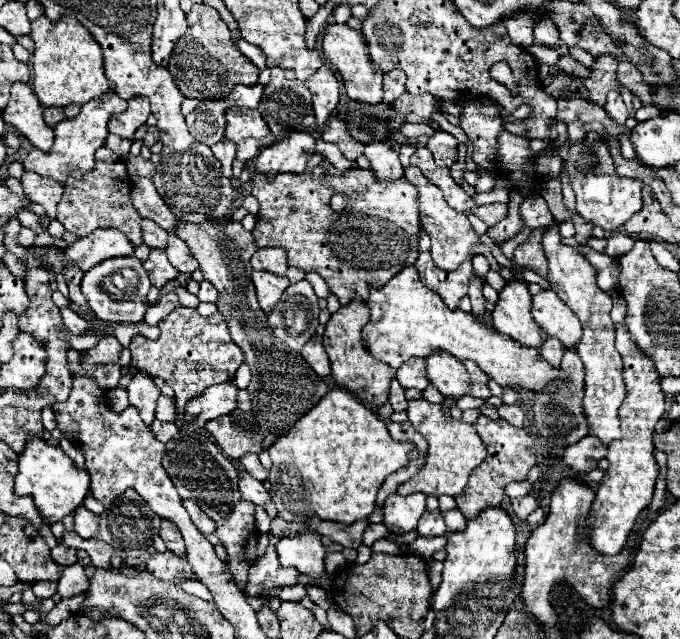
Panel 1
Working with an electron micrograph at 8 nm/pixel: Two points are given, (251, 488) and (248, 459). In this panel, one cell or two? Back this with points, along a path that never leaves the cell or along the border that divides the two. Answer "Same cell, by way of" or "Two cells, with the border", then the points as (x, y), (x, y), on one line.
Two cells, with the border (243, 471), (249, 473), (251, 476), (254, 476), (257, 480), (264, 482)

